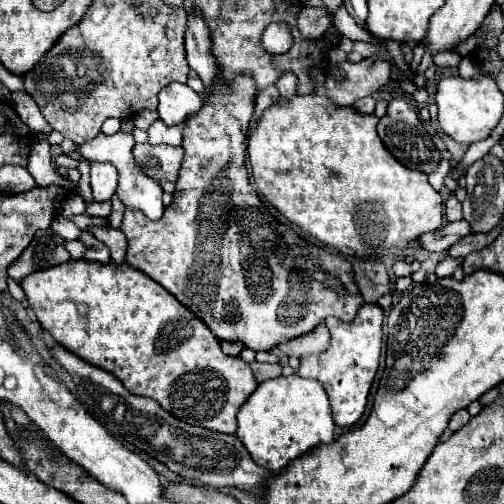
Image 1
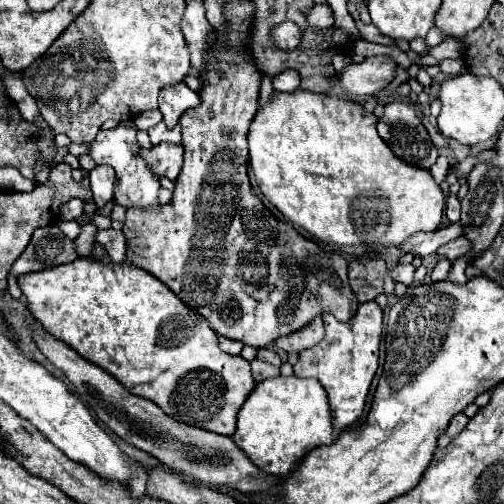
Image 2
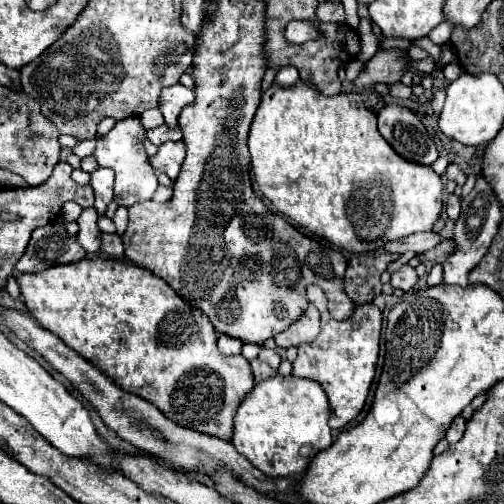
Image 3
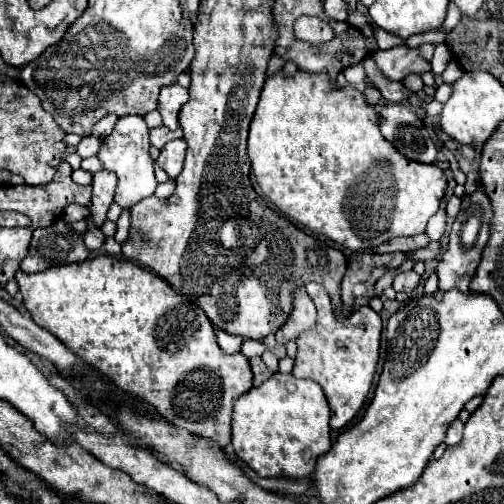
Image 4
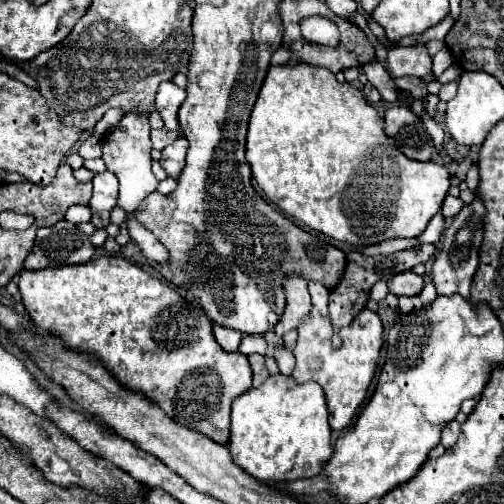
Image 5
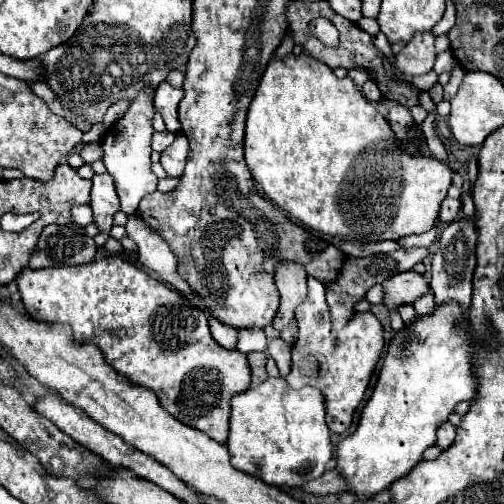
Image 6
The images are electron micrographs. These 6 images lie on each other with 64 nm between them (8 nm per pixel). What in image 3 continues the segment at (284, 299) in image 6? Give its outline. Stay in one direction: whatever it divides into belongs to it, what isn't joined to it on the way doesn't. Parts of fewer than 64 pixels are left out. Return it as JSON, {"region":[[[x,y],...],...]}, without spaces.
{"region":[[[308,304],[304,314],[288,330],[276,334],[274,340],[278,346],[290,348],[290,346],[298,346],[300,342],[316,338],[318,332],[320,332],[320,312],[312,304]]]}

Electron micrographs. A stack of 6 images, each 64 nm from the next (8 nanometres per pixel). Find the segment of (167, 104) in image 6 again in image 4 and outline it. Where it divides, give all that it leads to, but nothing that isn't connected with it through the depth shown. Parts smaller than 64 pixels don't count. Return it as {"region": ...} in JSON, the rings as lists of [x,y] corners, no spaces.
{"region":[[[170,84],[160,88],[160,96],[158,96],[158,112],[164,118],[164,126],[170,130],[178,128],[178,112],[180,108],[188,102],[188,90],[178,86],[178,84]]]}

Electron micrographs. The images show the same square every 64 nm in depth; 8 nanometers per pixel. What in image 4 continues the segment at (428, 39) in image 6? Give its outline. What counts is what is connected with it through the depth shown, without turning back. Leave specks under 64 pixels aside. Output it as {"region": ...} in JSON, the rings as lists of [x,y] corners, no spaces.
{"region":[[[408,46],[378,50],[374,52],[374,60],[390,80],[402,80],[408,74],[430,72],[430,62],[424,60],[418,50],[412,50]]]}

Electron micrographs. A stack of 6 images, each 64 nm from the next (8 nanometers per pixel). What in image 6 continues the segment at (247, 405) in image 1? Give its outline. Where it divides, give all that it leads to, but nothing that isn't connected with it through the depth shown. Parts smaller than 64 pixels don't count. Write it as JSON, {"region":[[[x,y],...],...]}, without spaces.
{"region":[[[268,378],[264,380],[264,384],[232,396],[230,408],[230,436],[226,446],[230,452],[230,462],[236,466],[236,470],[260,476],[266,484],[288,488],[300,488],[306,482],[316,480],[324,474],[326,464],[332,458],[332,442],[330,430],[324,422],[326,408],[320,390],[308,386],[294,390],[284,378]]]}

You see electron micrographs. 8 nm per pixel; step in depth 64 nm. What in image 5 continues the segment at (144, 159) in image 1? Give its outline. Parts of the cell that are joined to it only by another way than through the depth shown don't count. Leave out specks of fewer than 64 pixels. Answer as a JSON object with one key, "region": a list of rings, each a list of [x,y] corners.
{"region":[[[178,138],[172,142],[172,146],[166,146],[162,150],[162,158],[160,164],[162,168],[168,172],[170,178],[178,178],[182,168],[184,168],[184,158],[186,158],[186,150],[188,150],[188,140],[186,138]]]}

